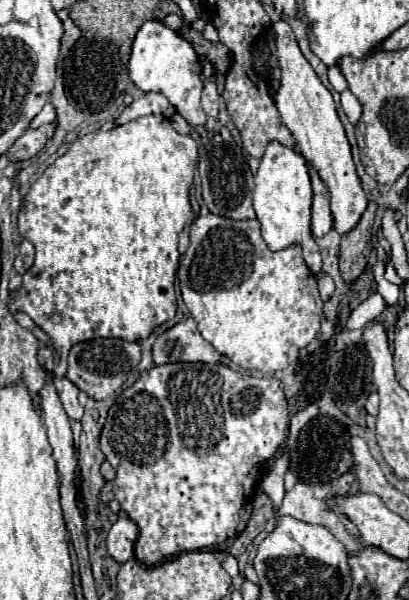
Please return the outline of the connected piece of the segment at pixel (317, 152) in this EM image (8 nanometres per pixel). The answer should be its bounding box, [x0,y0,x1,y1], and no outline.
[272,20,368,234]

